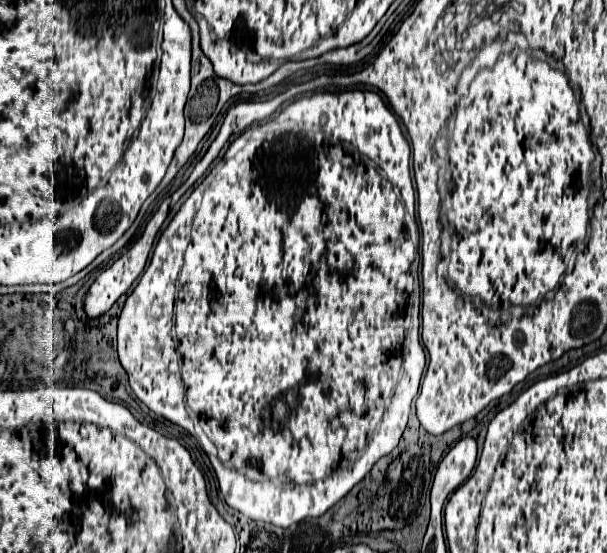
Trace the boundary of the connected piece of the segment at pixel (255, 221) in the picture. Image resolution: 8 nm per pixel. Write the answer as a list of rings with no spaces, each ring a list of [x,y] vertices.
[[[360,89],[342,93],[324,91],[292,101],[272,121],[248,127],[238,139],[234,139],[220,162],[194,188],[166,231],[160,235],[150,265],[140,275],[138,285],[128,295],[118,317],[118,357],[128,373],[134,395],[156,415],[186,429],[208,453],[224,501],[242,515],[284,529],[304,521],[306,517],[320,517],[356,483],[360,483],[380,457],[396,449],[406,429],[410,405],[418,393],[426,365],[426,353],[418,331],[418,307],[412,305],[414,299],[418,299],[418,277],[412,271],[412,265],[418,257],[420,237],[414,217],[415,197],[411,147],[397,116],[388,109],[384,99],[374,91]]]

